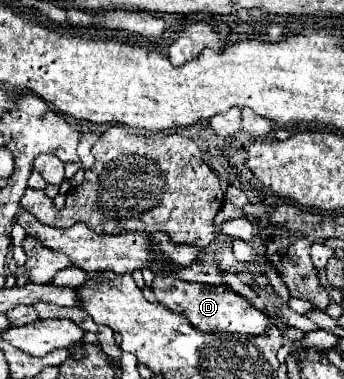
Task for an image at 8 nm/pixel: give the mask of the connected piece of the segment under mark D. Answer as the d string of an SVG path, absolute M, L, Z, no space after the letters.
M155 275L153 281L155 297L161 305L165 305L171 311L187 315L187 319L205 333L241 333L241 335L265 335L271 327L271 317L257 309L247 297L239 295L227 285L203 285L203 283L187 283L175 277Z

